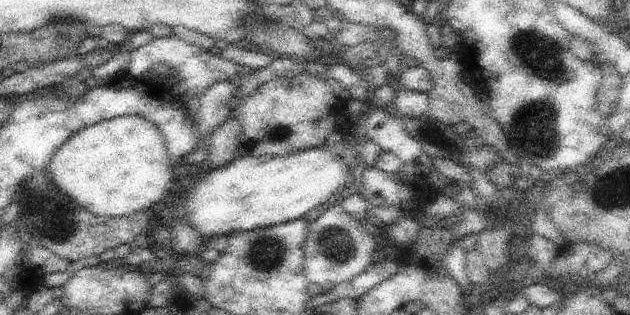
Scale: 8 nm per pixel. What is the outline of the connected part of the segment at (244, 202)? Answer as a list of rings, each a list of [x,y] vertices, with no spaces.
[[[308,148],[280,156],[244,155],[214,169],[194,187],[177,190],[170,196],[168,206],[180,191],[184,194],[182,210],[196,232],[207,239],[220,235],[227,237],[238,230],[250,232],[294,222],[330,197],[338,196],[356,178],[346,167],[343,155],[337,157],[328,148]]]

